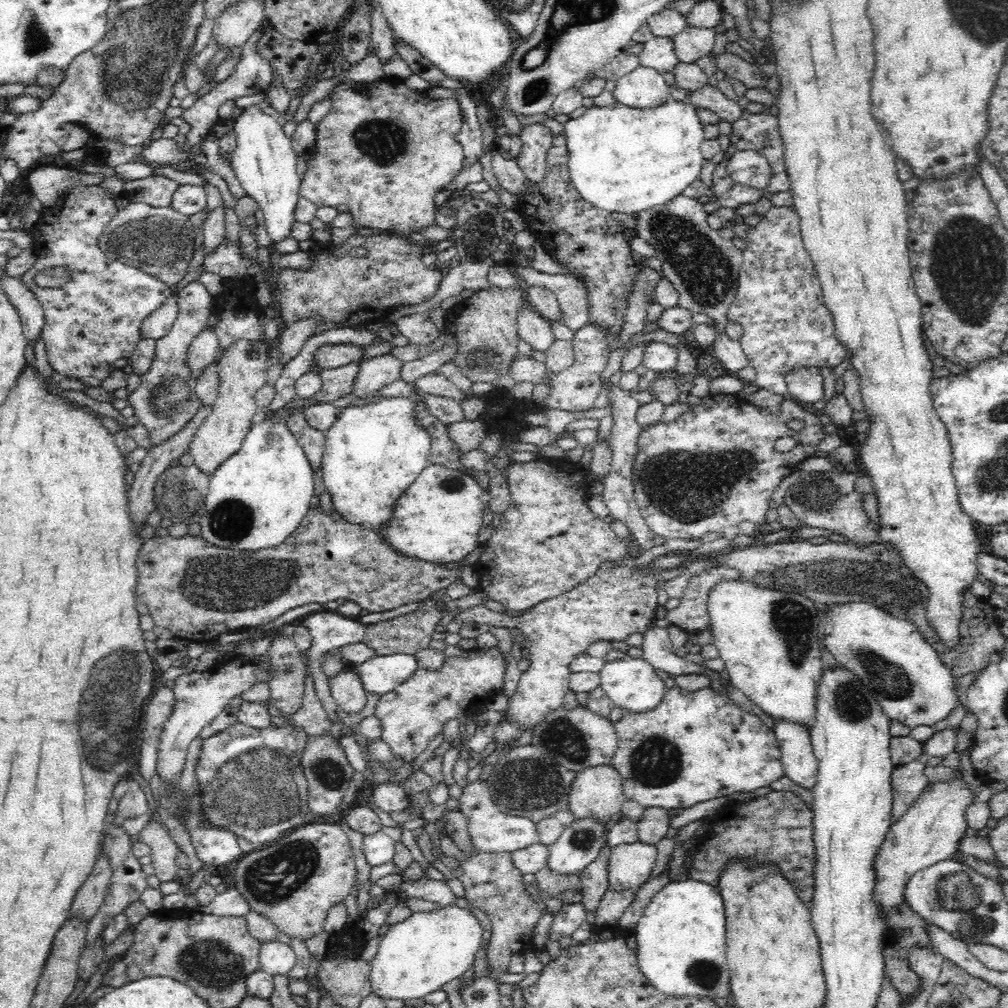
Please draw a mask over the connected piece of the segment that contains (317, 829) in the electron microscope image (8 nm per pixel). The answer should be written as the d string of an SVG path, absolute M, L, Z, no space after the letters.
M308 822L265 846L256 847L254 851L243 854L232 871L234 887L246 899L250 910L266 915L274 921L278 931L288 934L290 938L299 938L305 942L324 932L328 910L336 903L343 902L356 882L357 866L350 840L339 824Z

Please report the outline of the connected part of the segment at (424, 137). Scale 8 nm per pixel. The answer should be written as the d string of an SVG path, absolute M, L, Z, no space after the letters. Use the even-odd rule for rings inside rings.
M402 80L363 83L366 91L355 91L351 86L338 84L330 92L330 112L316 127L312 154L307 156L308 170L301 179L299 196L321 206L348 206L357 227L372 228L375 232L410 234L422 228L436 226L434 196L444 190L465 164L463 146L457 135L462 123L461 110L455 98L430 100L428 92L412 91Z

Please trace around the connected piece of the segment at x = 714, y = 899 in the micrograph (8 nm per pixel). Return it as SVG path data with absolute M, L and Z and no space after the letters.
M670 881L651 898L634 928L638 967L660 993L726 998L730 989L726 950L726 913L717 887L704 881Z

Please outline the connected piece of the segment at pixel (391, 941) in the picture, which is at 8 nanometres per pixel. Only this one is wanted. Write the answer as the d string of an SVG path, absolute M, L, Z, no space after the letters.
M440 905L432 908L432 911L413 912L402 922L398 922L388 927L384 937L379 942L378 951L371 964L371 990L373 994L382 999L397 999L405 1001L407 999L422 999L424 996L441 990L444 984L461 978L473 966L476 952L480 950L484 928L480 926L478 918L464 908L456 905Z

